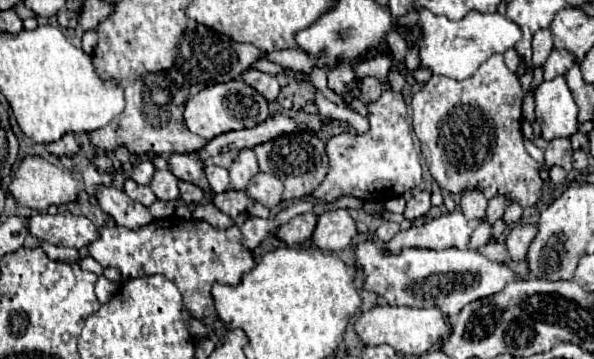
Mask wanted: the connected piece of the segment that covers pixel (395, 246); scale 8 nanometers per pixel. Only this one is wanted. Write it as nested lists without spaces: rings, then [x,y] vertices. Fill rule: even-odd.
[[[460,209],[454,213],[442,215],[424,223],[422,227],[410,227],[408,231],[400,231],[390,243],[386,243],[386,251],[398,253],[404,247],[422,247],[422,249],[446,249],[458,247],[466,249],[470,235],[480,225],[478,219],[466,219]]]

